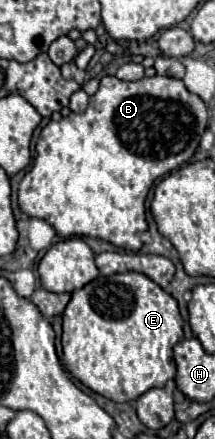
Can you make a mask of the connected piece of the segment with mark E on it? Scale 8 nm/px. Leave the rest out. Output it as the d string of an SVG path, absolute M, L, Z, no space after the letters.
M116 273L100 275L82 289L72 293L72 299L62 317L62 361L64 367L88 389L112 399L112 401L136 401L140 395L154 387L164 387L166 381L174 379L176 363L172 347L182 337L182 317L178 311L178 301L158 287L144 273Z

